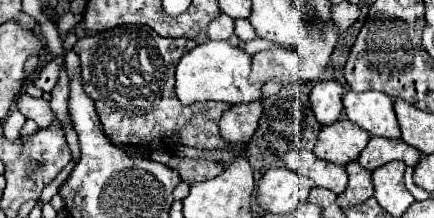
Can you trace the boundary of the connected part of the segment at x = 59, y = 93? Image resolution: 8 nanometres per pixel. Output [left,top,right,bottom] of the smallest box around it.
[49,63,69,127]

